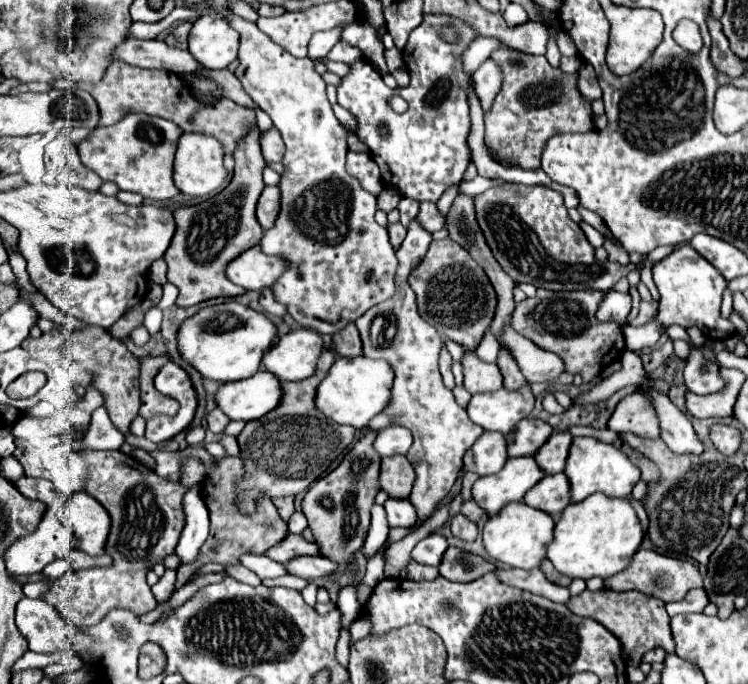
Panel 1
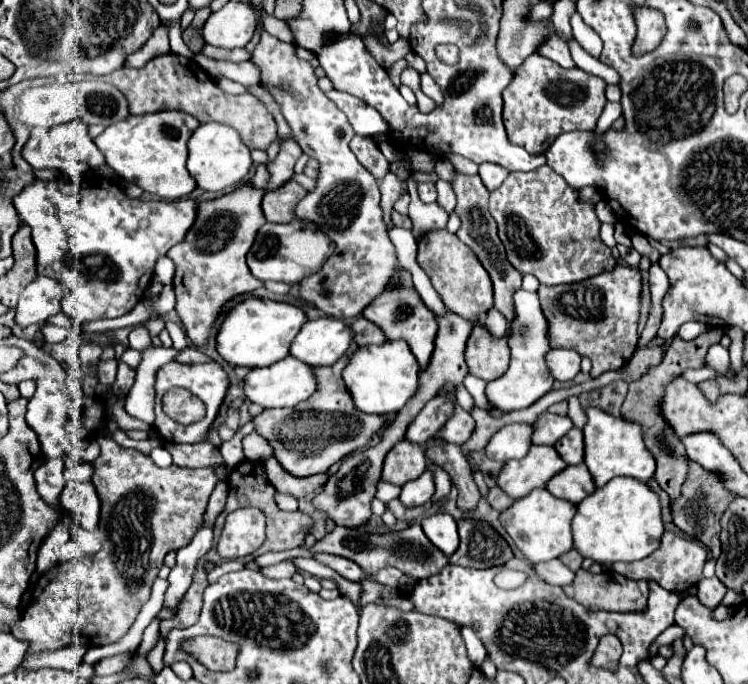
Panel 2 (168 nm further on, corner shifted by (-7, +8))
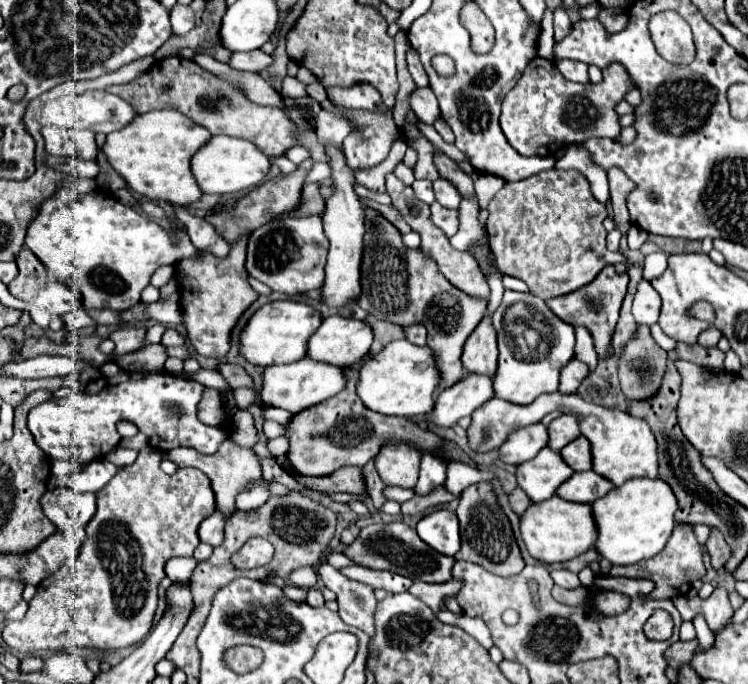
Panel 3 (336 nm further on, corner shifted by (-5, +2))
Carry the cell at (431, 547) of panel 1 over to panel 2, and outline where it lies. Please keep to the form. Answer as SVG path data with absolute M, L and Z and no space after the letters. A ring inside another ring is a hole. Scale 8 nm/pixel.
M435 513L421 519L421 527L425 535L431 539L435 547L439 547L447 557L453 555L459 547L459 535L457 535L457 523L447 513Z

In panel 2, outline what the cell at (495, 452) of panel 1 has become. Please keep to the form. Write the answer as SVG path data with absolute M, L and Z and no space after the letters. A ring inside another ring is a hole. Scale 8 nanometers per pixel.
M511 423L501 427L489 441L487 457L495 461L509 461L509 459L523 459L531 447L533 425L527 423Z

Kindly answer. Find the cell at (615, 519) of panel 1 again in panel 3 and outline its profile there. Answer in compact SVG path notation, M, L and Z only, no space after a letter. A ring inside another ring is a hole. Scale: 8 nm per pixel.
M637 477L629 479L621 487L615 487L609 495L593 501L591 509L597 525L597 553L613 565L633 565L643 559L655 557L665 547L675 527L673 515L677 511L677 499L671 487L659 477Z

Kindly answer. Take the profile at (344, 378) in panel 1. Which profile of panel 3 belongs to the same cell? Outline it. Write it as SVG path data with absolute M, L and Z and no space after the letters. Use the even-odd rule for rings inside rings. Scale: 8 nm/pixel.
M407 339L391 341L381 353L371 355L359 371L357 395L363 405L381 415L417 417L433 409L435 387L439 385L439 373L435 369L433 351L429 347L417 347Z

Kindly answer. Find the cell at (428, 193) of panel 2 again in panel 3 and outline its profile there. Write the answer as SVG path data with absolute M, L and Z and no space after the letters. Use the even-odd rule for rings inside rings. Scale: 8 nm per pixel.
M415 181L413 183L413 191L415 191L415 195L417 195L417 199L419 201L423 201L423 203L427 203L427 205L431 205L433 201L435 201L435 195L433 195L433 189L431 189L431 183L429 181Z

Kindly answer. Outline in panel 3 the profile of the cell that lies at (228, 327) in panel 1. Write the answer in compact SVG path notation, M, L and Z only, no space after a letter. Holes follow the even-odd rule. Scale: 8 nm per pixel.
M273 301L253 313L239 335L239 353L253 365L269 367L281 363L295 363L305 357L307 339L321 325L319 313L299 301Z

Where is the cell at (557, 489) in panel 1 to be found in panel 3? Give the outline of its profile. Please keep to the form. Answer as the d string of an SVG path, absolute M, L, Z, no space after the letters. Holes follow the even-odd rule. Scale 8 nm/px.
M581 471L573 473L559 489L557 495L565 501L575 501L575 503L593 503L595 499L603 497L607 491L611 491L613 485L597 475L595 471Z

